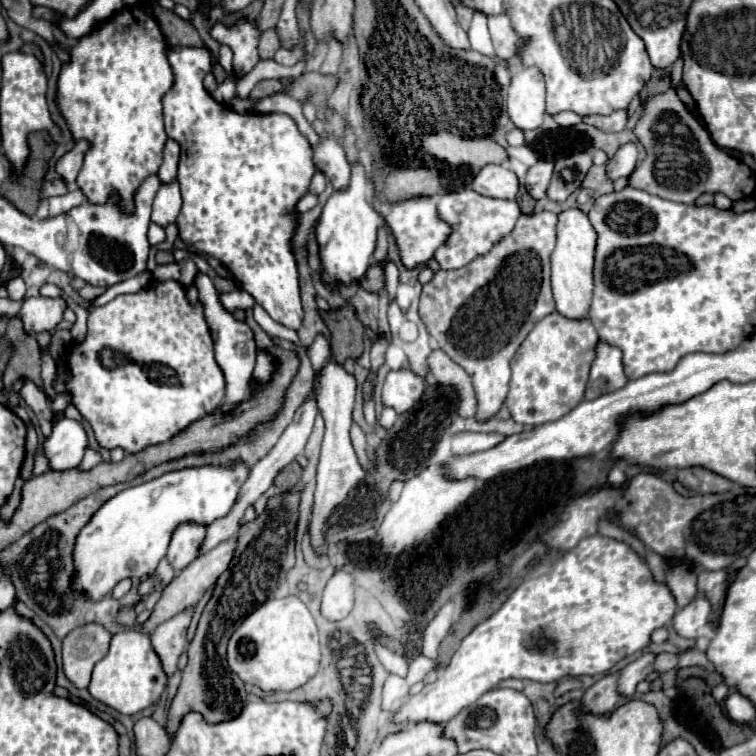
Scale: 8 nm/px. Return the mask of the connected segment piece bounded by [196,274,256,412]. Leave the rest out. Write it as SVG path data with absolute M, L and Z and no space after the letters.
M198 274L196 276L196 286L200 292L200 302L204 304L204 314L214 338L214 350L216 350L216 362L224 372L226 378L226 396L224 402L220 406L220 410L230 412L236 404L244 402L250 396L250 378L254 372L254 364L256 364L256 344L254 344L254 334L252 330L246 326L246 322L238 322L230 312L224 312L224 308L220 308L218 302L218 292L212 284L212 280L206 274Z

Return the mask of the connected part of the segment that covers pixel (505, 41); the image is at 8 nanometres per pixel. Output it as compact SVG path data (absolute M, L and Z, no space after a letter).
M488 16L488 30L494 42L496 56L500 60L508 60L516 54L516 32L512 32L512 26L508 24L508 18L502 16Z

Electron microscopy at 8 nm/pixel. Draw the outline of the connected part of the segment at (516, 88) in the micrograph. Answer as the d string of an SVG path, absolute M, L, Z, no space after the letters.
M524 68L512 76L508 90L508 116L520 130L534 130L544 120L546 90L538 68Z

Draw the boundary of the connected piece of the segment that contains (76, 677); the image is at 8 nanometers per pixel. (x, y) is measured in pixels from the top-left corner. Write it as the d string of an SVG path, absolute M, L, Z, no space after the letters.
M86 624L72 630L62 644L64 674L76 688L88 688L96 662L106 656L112 634L100 624Z

